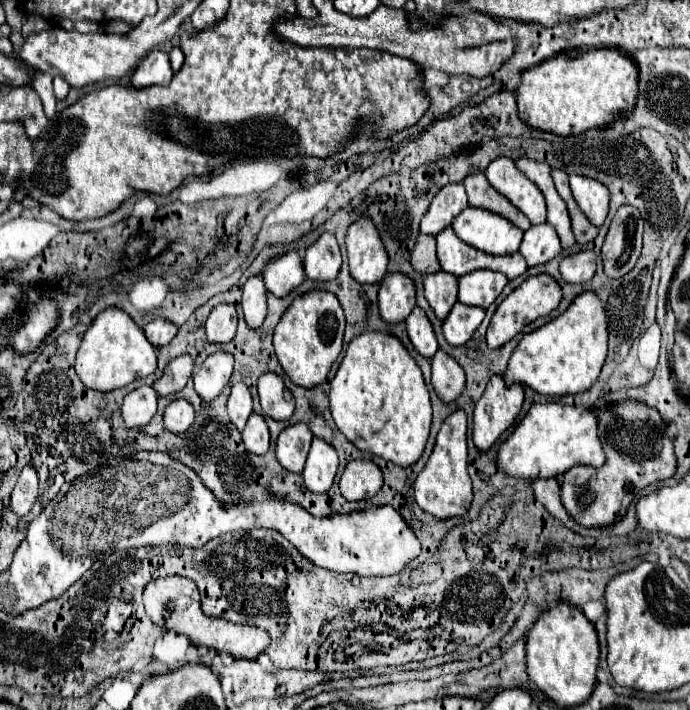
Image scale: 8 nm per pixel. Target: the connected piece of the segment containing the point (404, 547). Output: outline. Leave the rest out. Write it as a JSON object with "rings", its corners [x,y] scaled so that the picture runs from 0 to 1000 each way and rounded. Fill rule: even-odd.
{"rings":[[[538,714],[538,731],[480,731],[474,728],[474,754],[468,754],[468,765],[497,765],[497,807],[517,810],[572,810],[593,790],[599,790],[610,765],[587,737],[587,731],[567,714]],[[480,742],[491,742],[491,748],[480,748]]]}

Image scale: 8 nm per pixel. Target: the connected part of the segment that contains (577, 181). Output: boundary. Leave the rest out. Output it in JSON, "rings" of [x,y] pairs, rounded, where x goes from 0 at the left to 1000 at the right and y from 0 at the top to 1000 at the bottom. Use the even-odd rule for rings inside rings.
{"rings":[[[828,246],[825,249],[830,277],[842,297],[851,303],[851,308],[862,317],[871,320],[880,297],[883,297],[883,269],[874,263],[868,255],[845,246]]]}

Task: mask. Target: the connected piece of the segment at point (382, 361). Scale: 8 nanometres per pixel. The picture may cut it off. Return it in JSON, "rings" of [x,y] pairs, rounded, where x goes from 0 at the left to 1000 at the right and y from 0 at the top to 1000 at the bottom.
{"rings":[[[517,472],[491,511],[477,559],[488,604],[517,632],[535,635],[578,658],[593,658],[610,644],[625,604],[622,551],[610,520],[572,472]]]}

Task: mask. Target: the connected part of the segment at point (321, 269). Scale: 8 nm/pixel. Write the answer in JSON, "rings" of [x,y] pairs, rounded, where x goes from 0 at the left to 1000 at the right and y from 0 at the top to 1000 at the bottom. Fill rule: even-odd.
{"rings":[[[468,328],[442,356],[442,385],[454,396],[480,396],[494,379],[494,354],[480,328]]]}

